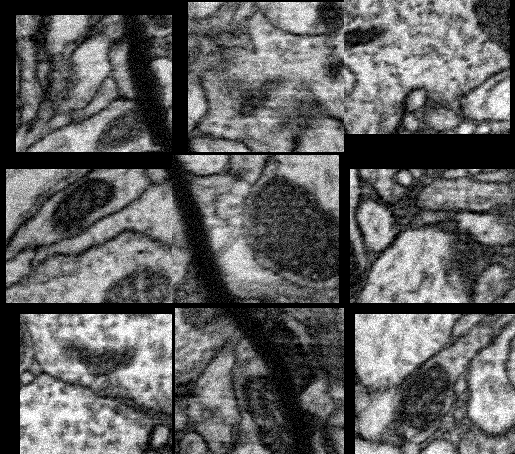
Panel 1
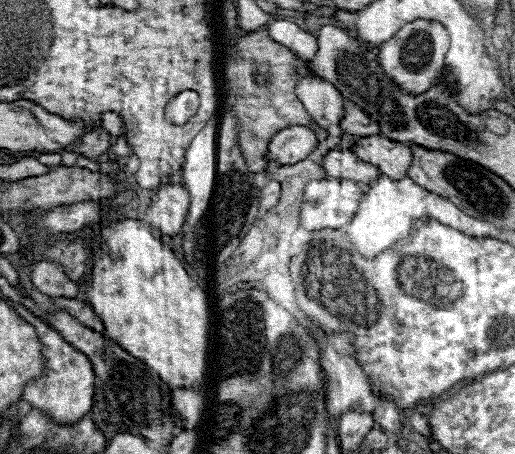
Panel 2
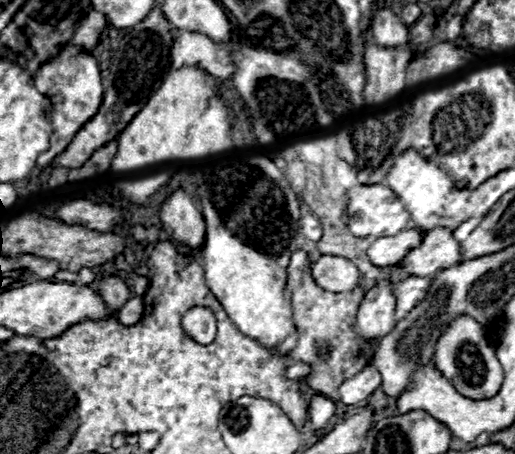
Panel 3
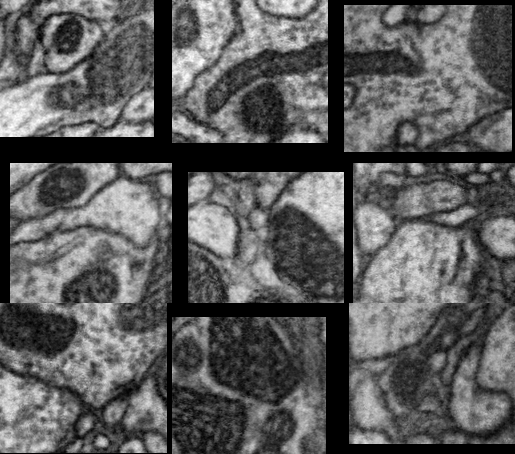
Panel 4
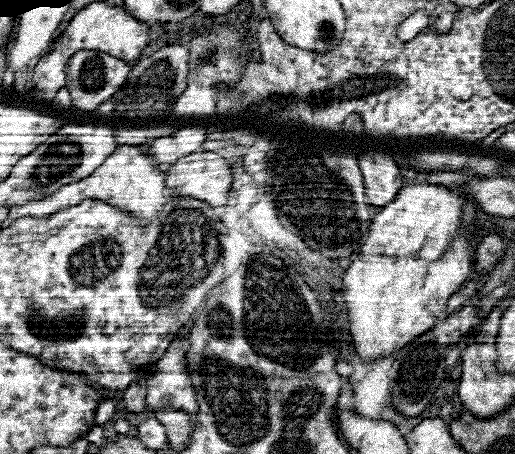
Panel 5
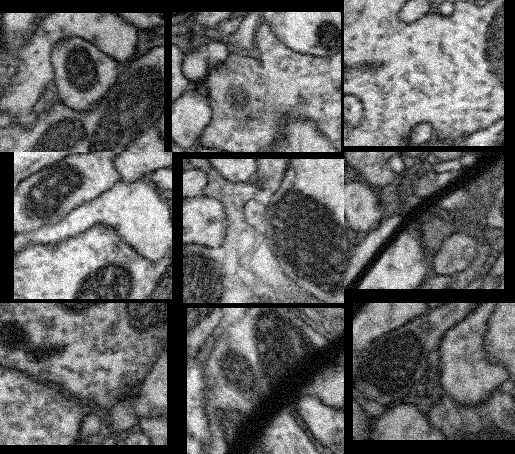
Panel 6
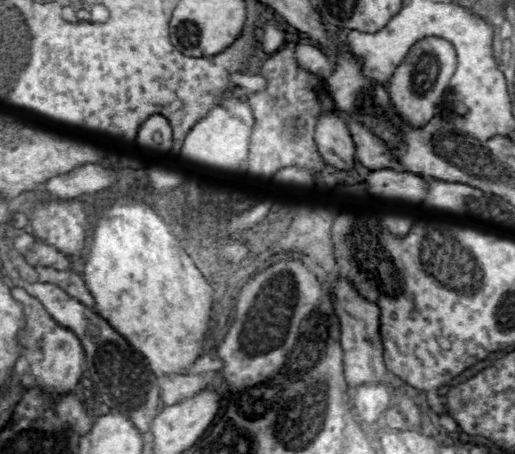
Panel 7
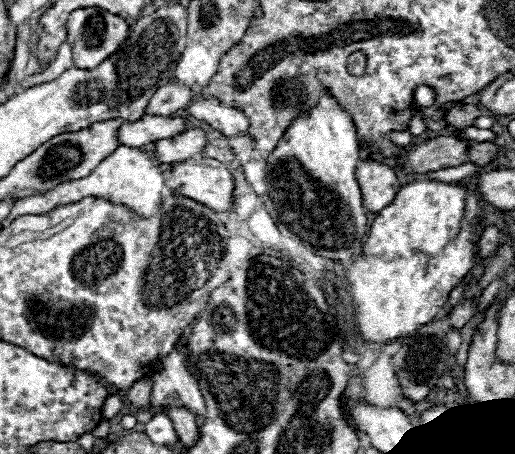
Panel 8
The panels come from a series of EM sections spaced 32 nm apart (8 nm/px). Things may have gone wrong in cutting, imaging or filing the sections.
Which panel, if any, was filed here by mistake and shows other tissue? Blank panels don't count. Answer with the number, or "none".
none

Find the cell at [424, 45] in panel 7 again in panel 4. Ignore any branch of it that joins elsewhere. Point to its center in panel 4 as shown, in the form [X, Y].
[69, 39]

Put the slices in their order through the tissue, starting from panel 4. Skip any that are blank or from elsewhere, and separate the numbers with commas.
4, 8, 5, 1, 6, 2, 3, 7

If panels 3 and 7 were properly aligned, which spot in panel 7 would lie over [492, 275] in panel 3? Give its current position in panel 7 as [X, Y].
[452, 158]

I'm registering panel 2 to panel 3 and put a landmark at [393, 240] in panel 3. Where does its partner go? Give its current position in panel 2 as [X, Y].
[351, 173]

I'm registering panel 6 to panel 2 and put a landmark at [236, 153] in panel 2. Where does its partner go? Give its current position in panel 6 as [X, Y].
[287, 171]

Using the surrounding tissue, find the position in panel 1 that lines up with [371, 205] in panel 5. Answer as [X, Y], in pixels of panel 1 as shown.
[370, 253]

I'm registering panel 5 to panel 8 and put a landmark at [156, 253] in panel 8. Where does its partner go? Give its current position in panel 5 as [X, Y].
[156, 252]

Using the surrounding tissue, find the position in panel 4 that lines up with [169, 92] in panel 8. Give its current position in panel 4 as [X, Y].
[141, 100]

